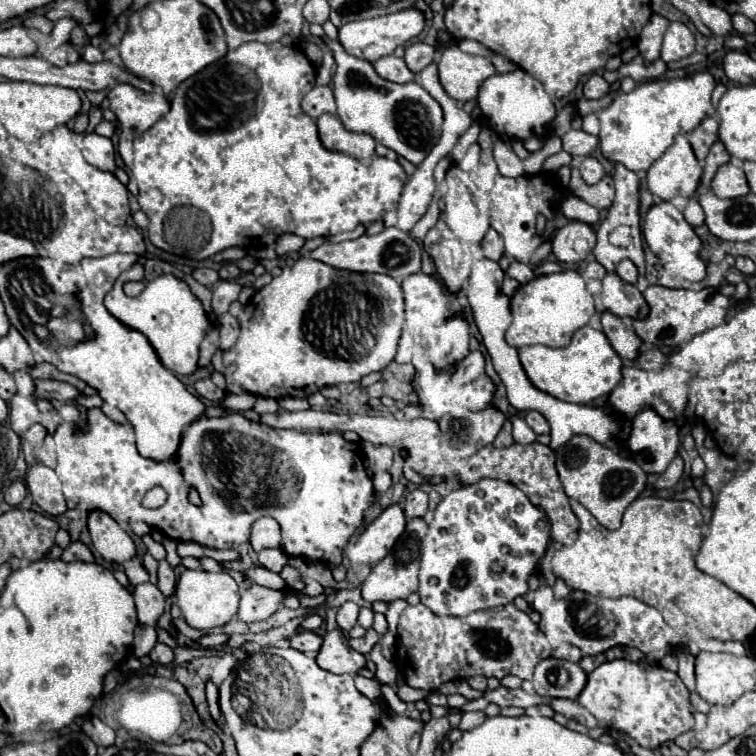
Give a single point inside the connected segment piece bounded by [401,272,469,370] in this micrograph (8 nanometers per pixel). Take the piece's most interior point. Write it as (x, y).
(448, 340)

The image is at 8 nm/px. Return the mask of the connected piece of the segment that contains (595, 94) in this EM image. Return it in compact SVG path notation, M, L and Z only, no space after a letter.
M597 74L589 76L589 80L583 86L583 96L585 98L601 98L607 92L609 92L609 84L601 76L597 76Z

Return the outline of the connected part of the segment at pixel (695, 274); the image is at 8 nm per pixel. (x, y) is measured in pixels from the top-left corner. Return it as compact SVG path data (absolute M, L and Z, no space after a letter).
M671 202L653 204L647 210L647 216L643 220L643 236L649 244L649 248L653 250L653 254L659 256L659 260L663 262L663 268L669 274L681 276L689 282L699 282L705 278L705 262L699 258L701 240L697 238L693 228L687 224L683 214Z

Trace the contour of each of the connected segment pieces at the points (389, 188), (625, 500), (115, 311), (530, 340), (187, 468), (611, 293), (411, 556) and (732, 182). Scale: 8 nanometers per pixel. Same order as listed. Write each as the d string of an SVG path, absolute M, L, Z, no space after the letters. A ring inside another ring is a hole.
M247 42L243 46L239 46L237 50L229 50L223 58L219 58L217 62L209 64L207 68L203 68L197 76L187 78L185 82L179 84L179 96L175 90L175 96L171 100L171 110L157 120L147 132L143 132L141 136L135 138L133 142L133 150L135 150L135 162L131 168L133 179L137 182L139 193L137 200L141 210L147 214L149 218L149 240L171 254L177 254L179 248L179 256L189 256L195 260L205 260L211 258L213 254L225 250L225 248L247 248L249 240L261 238L265 234L273 234L273 236L281 236L281 234L297 234L301 238L327 238L345 230L353 230L357 224L367 226L367 222L375 222L379 218L385 216L385 212L395 210L399 204L399 196L401 190L407 182L407 174L403 170L403 166L397 160L389 160L389 158L381 158L375 156L371 166L359 162L357 158L343 154L343 152L331 152L327 148L323 148L319 134L317 134L317 124L313 118L309 118L303 110L301 110L301 100L303 96L315 86L315 66L311 66L311 62L307 60L307 56L291 46L281 46L277 44L261 44L261 42Z
M573 436L555 452L555 456L565 494L579 500L597 518L597 522L609 530L617 530L621 526L625 508L647 486L647 472L641 468L641 464L637 464L633 458L623 456L615 448L607 448L595 442L589 436Z
M135 264L115 280L113 290L103 300L107 312L111 316L115 316L119 322L123 322L127 328L141 332L151 342L151 346L155 348L161 364L167 370L171 370L175 374L195 372L197 370L197 360L199 360L199 344L205 338L207 328L209 328L209 318L207 318L199 298L175 274L157 276L135 298L125 296L123 288L121 288L127 280L143 280L143 266Z
M561 270L519 286L511 296L511 314L513 322L505 334L509 346L525 348L531 344L543 344L549 348L565 348L571 342L573 332L587 326L589 318L595 314L595 306L581 274L575 270Z
M93 408L89 410L89 422L85 428L79 428L77 430L79 434L73 436L67 444L67 448L61 450L59 454L59 462L57 462L57 474L69 482L77 482L81 478L89 478L89 480L95 480L95 478L103 478L111 490L111 496L115 498L115 506L117 506L117 520L123 520L123 522L137 522L137 520L143 520L147 522L149 526L161 530L167 538L173 538L173 540L195 540L203 546L209 546L209 548L237 548L243 544L243 530L247 526L247 522L255 522L257 518L261 516L271 516L279 522L281 526L281 532L283 532L283 540L281 540L281 550L287 554L287 556L293 556L293 558L303 558L303 560L309 560L309 562L321 562L321 564L331 564L331 566L339 566L341 560L343 560L343 548L347 546L349 538L355 534L355 530L363 524L363 514L369 506L375 504L375 488L373 488L373 470L369 466L369 460L361 448L361 444L355 444L355 442L347 442L339 432L299 432L299 430L273 430L273 428L267 428L265 424L259 424L259 422L251 422L247 418L243 418L241 414L233 412L233 414L227 414L227 416L221 416L221 418L199 418L195 424L189 424L183 432L183 444L179 446L179 456L177 460L173 462L167 462L167 464L159 464L159 462L153 462L153 460L147 460L143 456L139 456L137 448L135 448L135 434L133 434L133 428L129 424L121 426L121 424L115 424L111 422L107 416L103 416L103 412L99 408ZM153 486L161 486L165 488L165 492L169 494L167 498L167 504L163 504L161 508L157 510L147 510L141 506L141 500L145 496L145 492ZM189 488L197 488L197 492L201 494L201 500L203 500L203 506L201 508L195 508L193 504L189 504L187 500L187 492Z
M607 274L603 278L601 300L605 308L615 316L629 316L633 320L649 318L649 304L643 294L633 284L623 282L617 274Z
M423 518L419 520L409 520L407 528L403 532L403 536L397 540L397 544L393 546L393 550L379 562L373 566L371 574L367 576L367 580L361 586L361 596L365 602L393 602L399 598L407 598L409 594L417 592L417 570L419 570L419 544L425 536L427 524L423 522Z
M735 162L723 164L711 180L711 190L719 198L739 198L749 194L749 184Z

